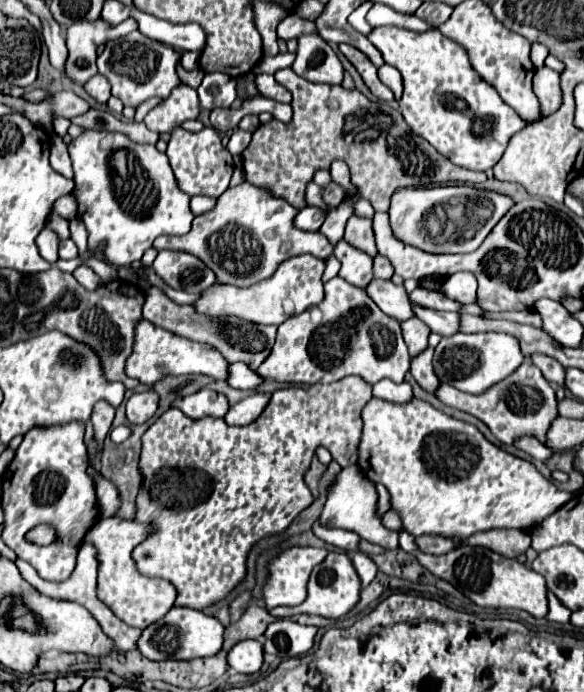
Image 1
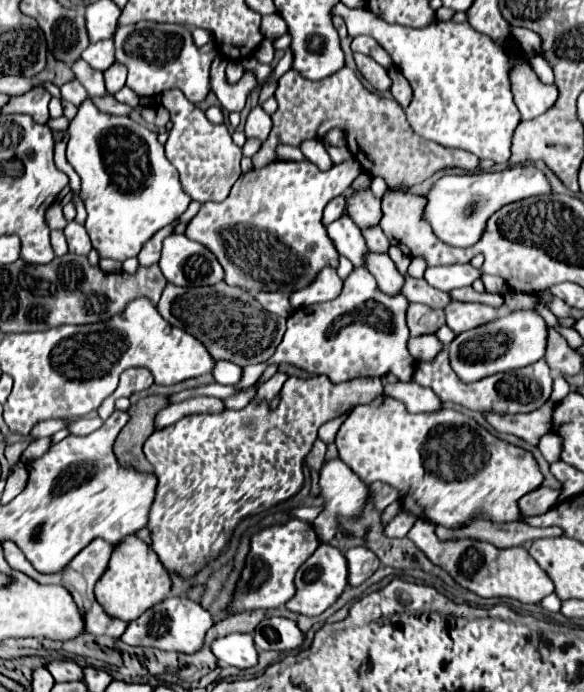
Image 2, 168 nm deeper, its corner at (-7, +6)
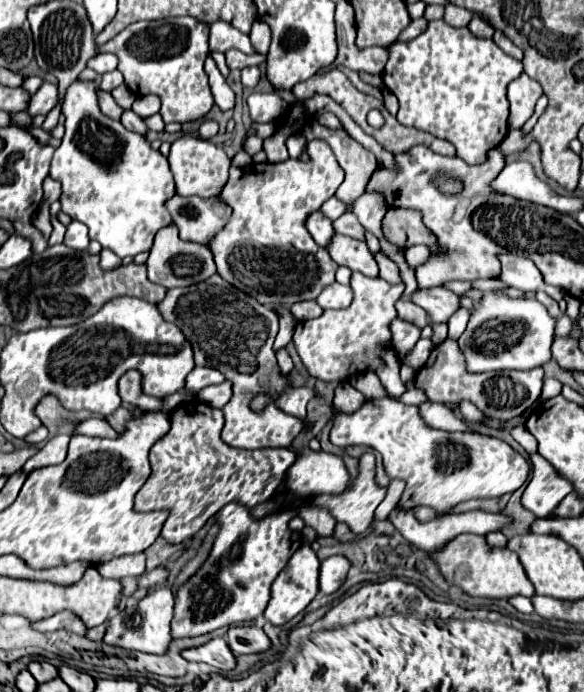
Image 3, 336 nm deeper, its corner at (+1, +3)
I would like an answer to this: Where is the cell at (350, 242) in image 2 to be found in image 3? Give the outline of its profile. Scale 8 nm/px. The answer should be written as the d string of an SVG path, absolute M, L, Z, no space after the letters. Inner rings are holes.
M320 211L312 213L312 217L308 217L306 229L308 229L308 233L312 235L312 239L314 239L320 247L324 247L324 249L330 247L334 235L336 235L336 231L334 231L334 227L332 227L332 221L330 221L328 217L324 217Z

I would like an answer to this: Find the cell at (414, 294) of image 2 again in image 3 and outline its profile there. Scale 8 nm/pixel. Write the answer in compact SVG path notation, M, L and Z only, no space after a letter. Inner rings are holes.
M378 253L378 255L374 255L374 257L376 257L376 261L378 261L380 277L382 277L382 279L386 279L390 285L398 285L398 283L402 283L400 267L398 267L392 259L388 259L388 257L382 255L382 253Z

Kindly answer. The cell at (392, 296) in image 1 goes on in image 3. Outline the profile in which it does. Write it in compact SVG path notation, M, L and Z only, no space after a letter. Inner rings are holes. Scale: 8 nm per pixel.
M336 235L336 241L332 241L328 251L330 251L330 257L338 265L346 265L352 271L358 271L366 277L378 275L378 263L376 263L374 255L370 253L370 249L364 241L356 241L352 237Z

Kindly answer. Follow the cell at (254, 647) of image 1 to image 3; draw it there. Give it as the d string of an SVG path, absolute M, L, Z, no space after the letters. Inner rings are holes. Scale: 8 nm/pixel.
M224 637L220 639L212 639L200 647L192 647L184 651L184 659L188 661L200 661L200 663L208 663L214 665L222 671L230 671L236 667L236 655L230 649L230 645L226 643Z

